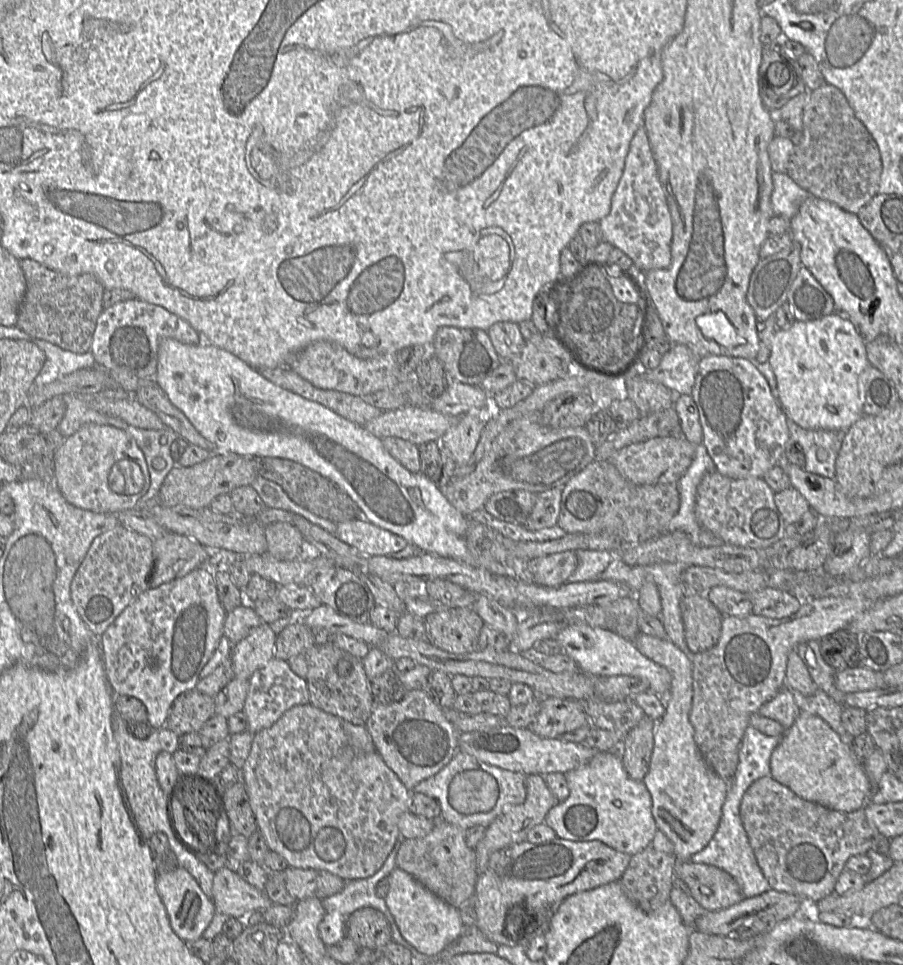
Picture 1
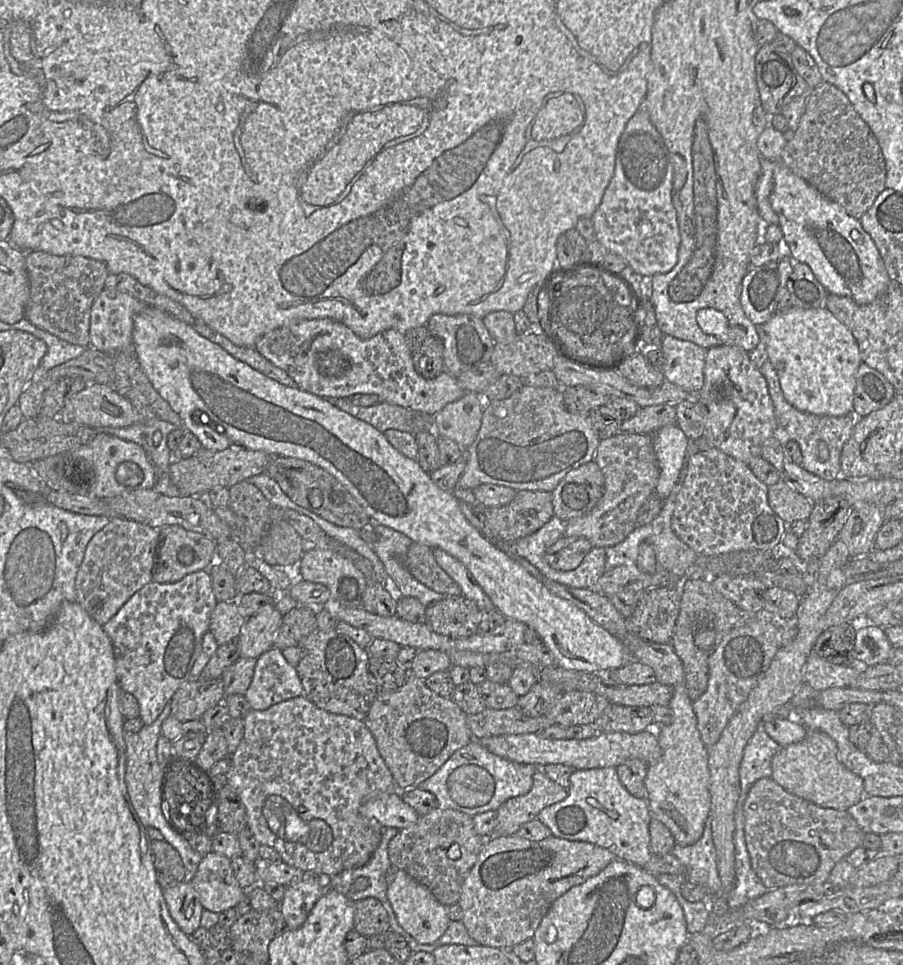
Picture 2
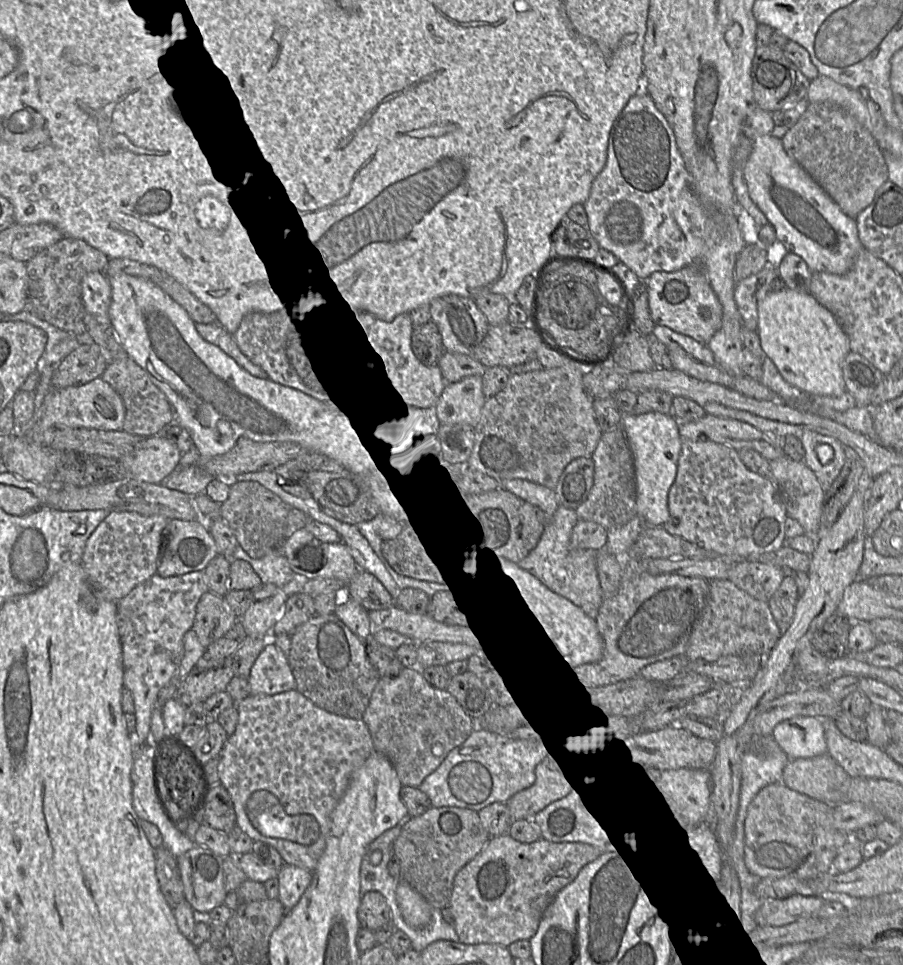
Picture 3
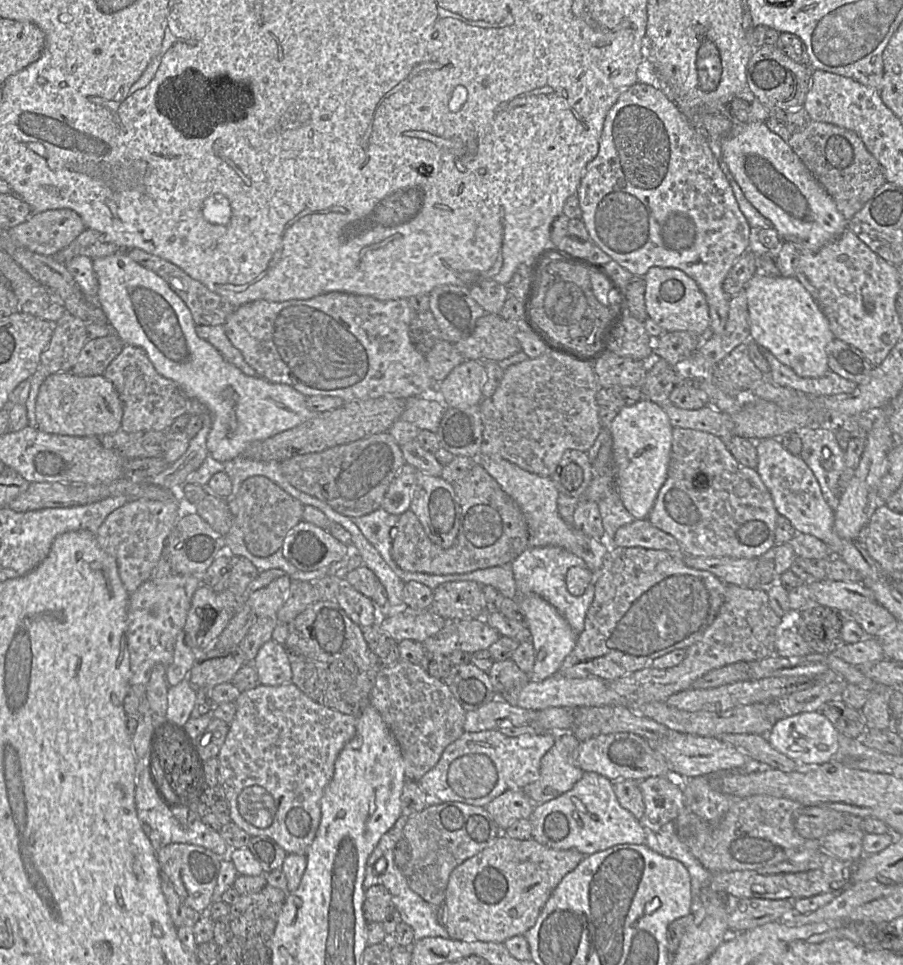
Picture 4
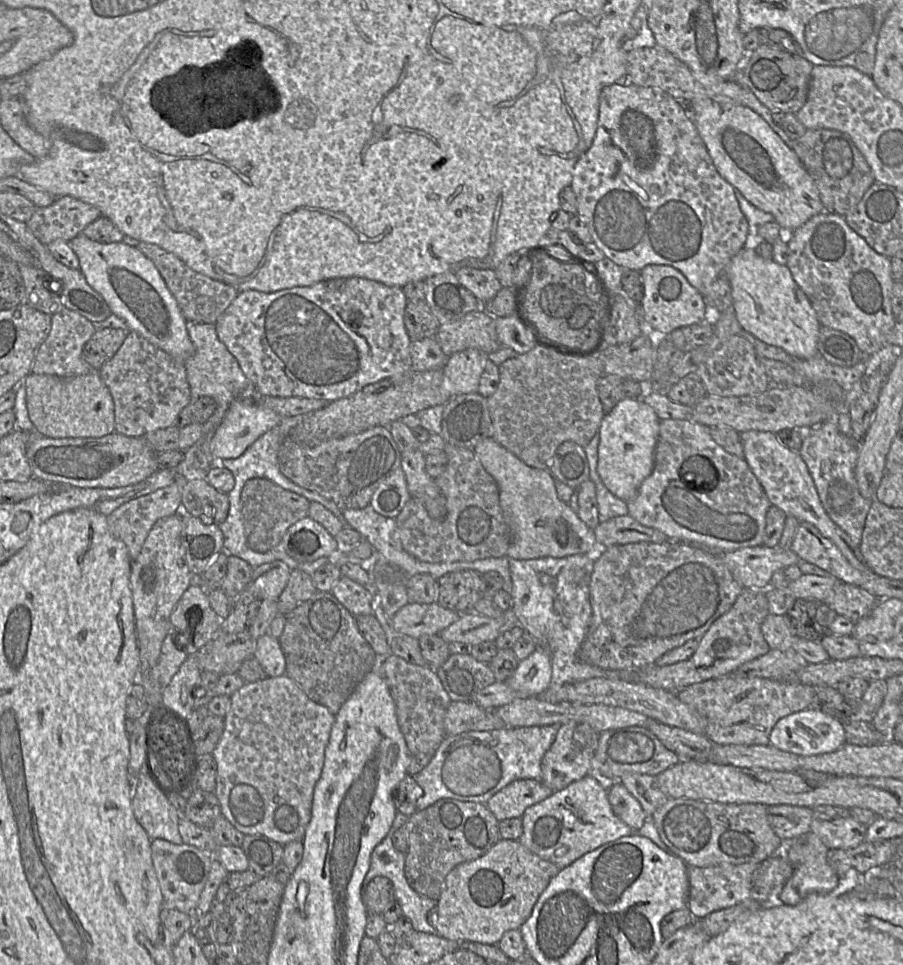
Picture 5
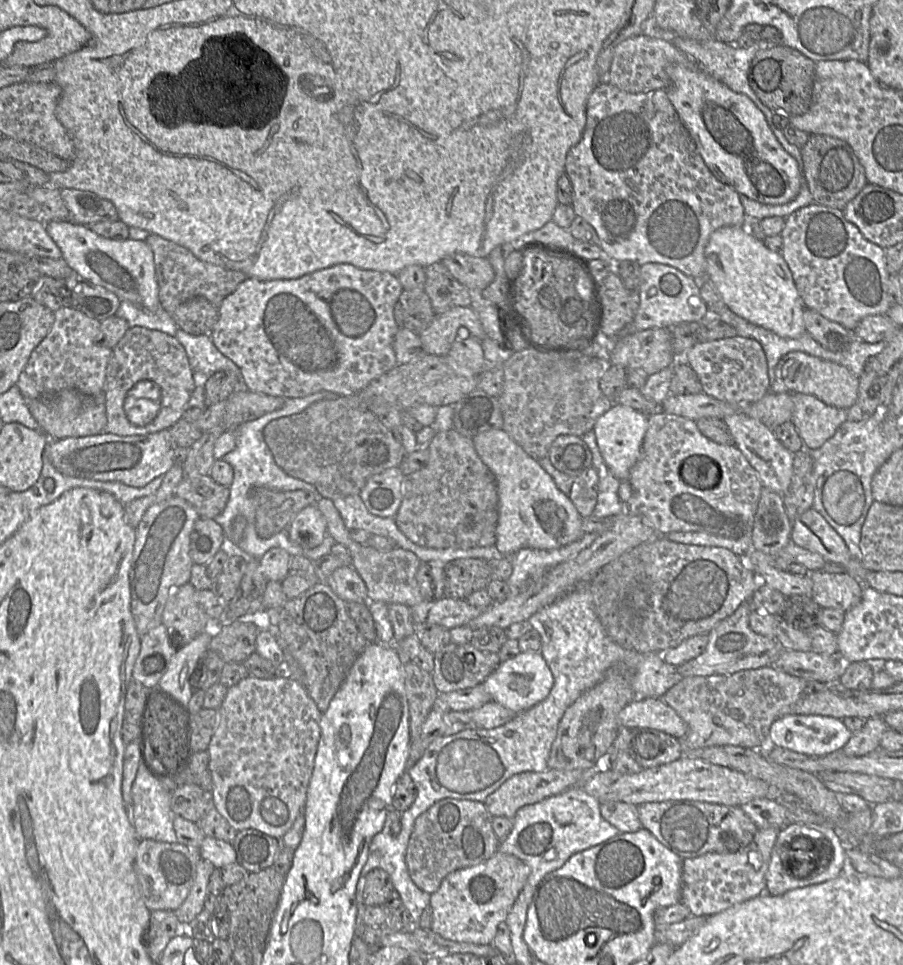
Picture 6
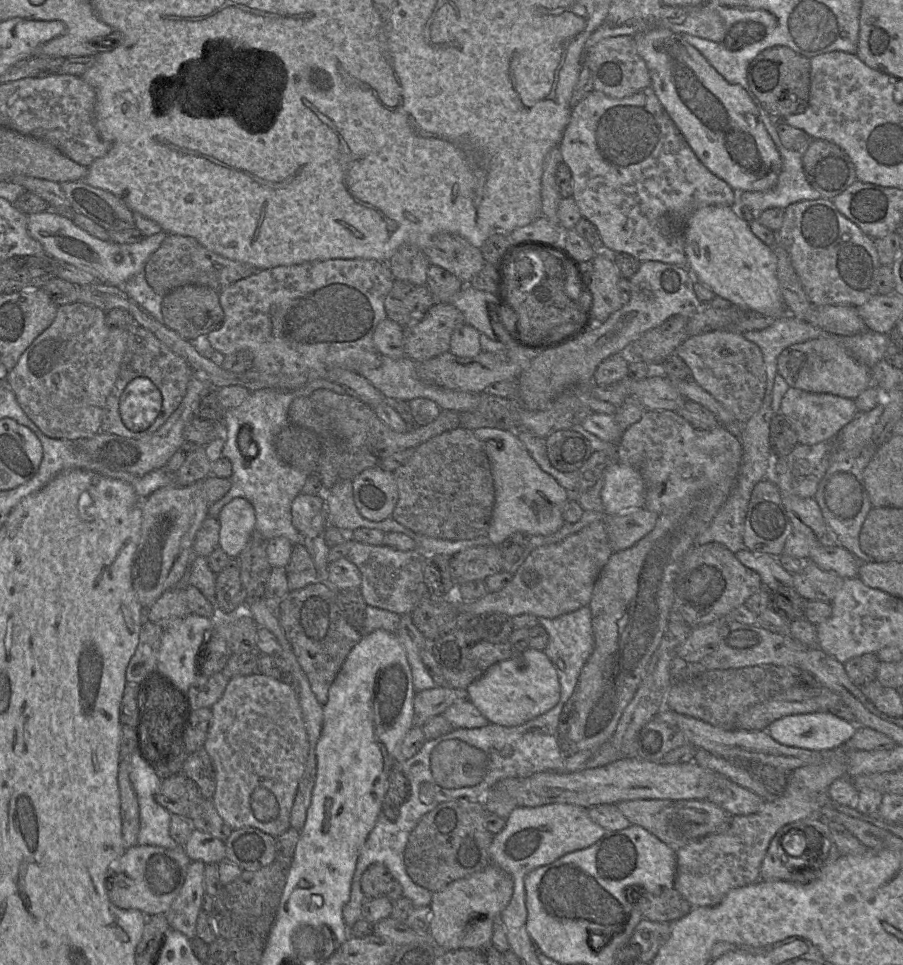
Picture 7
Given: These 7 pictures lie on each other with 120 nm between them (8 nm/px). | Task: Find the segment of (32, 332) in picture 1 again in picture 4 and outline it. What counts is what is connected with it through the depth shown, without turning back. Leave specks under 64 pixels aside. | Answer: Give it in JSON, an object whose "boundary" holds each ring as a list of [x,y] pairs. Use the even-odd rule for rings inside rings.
{"boundary":[[[85,228],[68,246],[52,257],[65,264],[77,256],[86,256],[94,260],[113,255],[116,252],[118,252],[118,245],[105,241],[96,230]]]}

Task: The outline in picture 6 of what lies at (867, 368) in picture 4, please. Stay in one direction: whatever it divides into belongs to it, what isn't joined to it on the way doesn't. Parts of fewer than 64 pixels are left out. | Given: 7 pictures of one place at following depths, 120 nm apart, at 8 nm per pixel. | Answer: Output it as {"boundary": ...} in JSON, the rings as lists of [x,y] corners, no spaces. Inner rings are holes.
{"boundary":[[[805,308],[803,313],[806,332],[825,349],[840,352],[848,349],[856,339],[853,331],[841,324],[831,321],[818,312]]]}

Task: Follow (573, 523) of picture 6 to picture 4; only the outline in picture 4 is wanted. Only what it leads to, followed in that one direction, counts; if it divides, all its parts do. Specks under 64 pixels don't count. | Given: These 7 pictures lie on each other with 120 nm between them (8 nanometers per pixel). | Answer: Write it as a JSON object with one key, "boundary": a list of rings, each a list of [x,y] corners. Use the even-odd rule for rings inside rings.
{"boundary":[[[479,454],[475,460],[520,507],[527,522],[529,547],[561,547],[583,559],[593,573],[601,568],[609,551],[608,544],[605,540],[596,540],[586,535],[561,518],[558,512],[559,492],[551,477],[528,472],[499,457]]]}

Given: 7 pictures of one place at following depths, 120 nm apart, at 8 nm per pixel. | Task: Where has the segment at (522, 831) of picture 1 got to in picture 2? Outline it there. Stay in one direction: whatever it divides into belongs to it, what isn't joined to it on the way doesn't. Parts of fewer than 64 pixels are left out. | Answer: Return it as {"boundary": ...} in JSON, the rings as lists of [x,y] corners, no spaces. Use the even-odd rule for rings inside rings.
{"boundary":[[[538,767],[530,790],[524,795],[509,798],[497,809],[496,825],[491,837],[516,834],[523,824],[537,818],[542,809],[567,796],[568,788],[550,779]]]}

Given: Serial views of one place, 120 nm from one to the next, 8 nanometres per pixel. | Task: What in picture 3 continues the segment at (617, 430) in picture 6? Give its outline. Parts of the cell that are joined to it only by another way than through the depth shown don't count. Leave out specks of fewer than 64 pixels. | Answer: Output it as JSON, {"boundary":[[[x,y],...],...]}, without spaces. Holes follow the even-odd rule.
{"boundary":[[[649,412],[626,414],[621,428],[633,455],[636,477],[636,513],[647,526],[662,526],[669,518],[668,493],[674,483],[681,452],[681,437],[673,415]]]}

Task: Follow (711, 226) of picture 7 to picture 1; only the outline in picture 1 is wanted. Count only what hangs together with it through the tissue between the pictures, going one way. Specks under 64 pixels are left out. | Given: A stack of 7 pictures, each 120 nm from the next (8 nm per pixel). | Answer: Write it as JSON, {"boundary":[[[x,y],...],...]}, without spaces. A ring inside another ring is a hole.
{"boundary":[[[834,312],[813,321],[795,321],[786,330],[777,329],[768,360],[773,370],[781,408],[787,418],[808,430],[847,431],[863,414],[862,373],[870,365],[865,349],[865,340],[845,316]]]}

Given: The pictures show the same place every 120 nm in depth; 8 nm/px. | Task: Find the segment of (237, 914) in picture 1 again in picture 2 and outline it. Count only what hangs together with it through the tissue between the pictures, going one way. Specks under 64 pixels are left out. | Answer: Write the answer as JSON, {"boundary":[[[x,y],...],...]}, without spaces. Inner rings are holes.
{"boundary":[[[214,851],[203,856],[196,872],[188,879],[206,910],[221,913],[247,899],[249,890],[238,884],[231,860]]]}

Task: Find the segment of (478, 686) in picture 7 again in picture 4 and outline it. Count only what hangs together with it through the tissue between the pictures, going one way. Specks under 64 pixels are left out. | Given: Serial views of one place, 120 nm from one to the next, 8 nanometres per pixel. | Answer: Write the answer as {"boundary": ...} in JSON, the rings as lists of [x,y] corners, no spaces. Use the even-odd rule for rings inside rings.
{"boundary":[[[530,593],[522,596],[518,600],[518,605],[523,614],[523,621],[531,633],[535,649],[535,663],[529,680],[540,682],[559,672],[563,661],[574,649],[578,636],[558,610],[539,595]]]}

